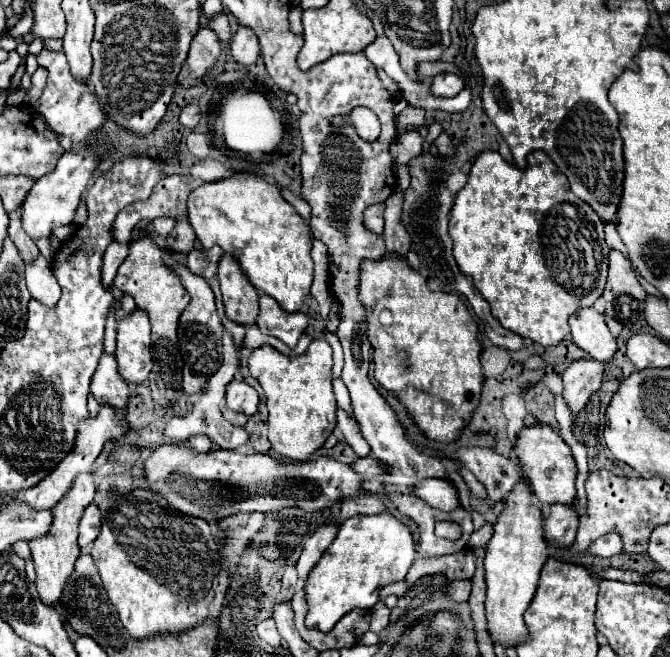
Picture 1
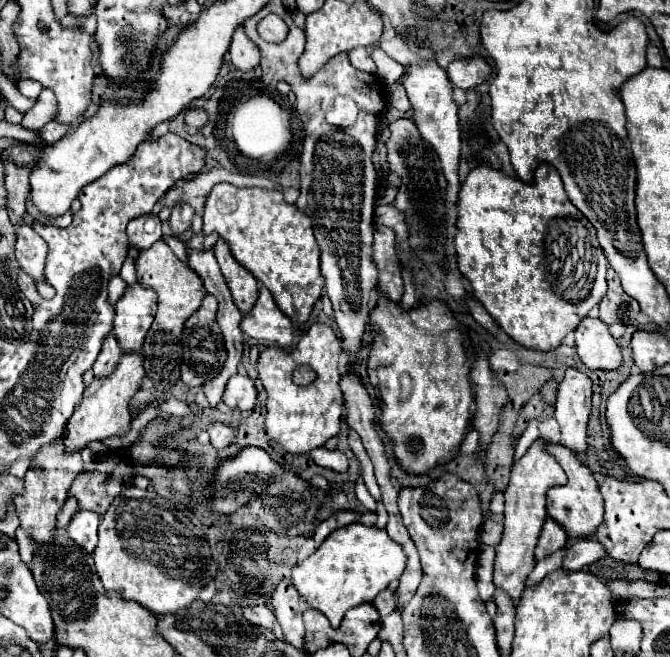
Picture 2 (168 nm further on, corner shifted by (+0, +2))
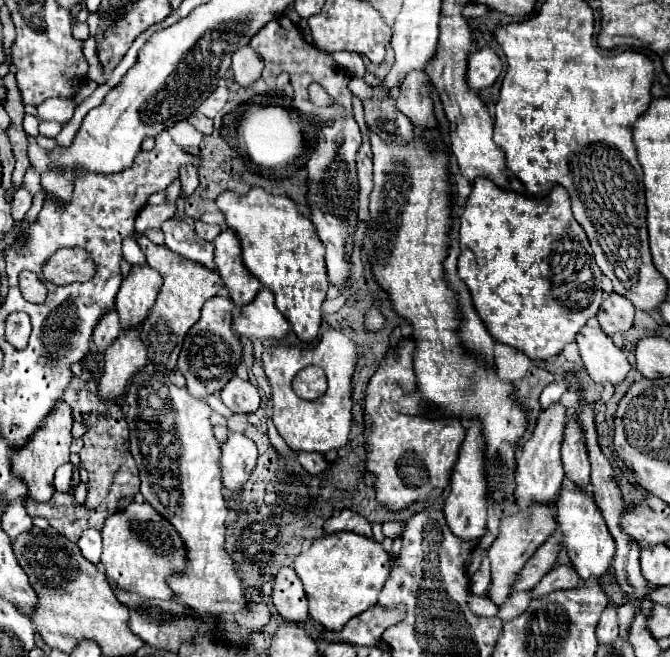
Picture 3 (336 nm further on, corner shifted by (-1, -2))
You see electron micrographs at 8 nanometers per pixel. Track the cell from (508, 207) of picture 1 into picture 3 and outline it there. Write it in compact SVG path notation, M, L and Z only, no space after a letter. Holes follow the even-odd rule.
M478 178L472 186L472 192L466 200L464 212L460 216L460 280L468 286L468 290L472 290L472 304L476 306L476 312L480 314L480 318L482 318L486 330L492 334L492 338L500 344L506 344L506 346L512 346L512 348L524 352L530 360L548 360L552 356L558 356L566 344L574 342L574 336L578 334L578 330L588 322L588 318L592 318L598 312L600 302L602 302L602 288L600 288L602 272L594 262L592 248L588 244L588 238L586 238L582 226L572 216L570 198L562 186L556 186L548 198L530 200L520 194L496 188L488 178Z

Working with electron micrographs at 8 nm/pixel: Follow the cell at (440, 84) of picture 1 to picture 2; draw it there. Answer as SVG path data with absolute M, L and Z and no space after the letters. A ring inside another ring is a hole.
M469 58L469 60L455 60L447 68L447 76L453 86L467 90L479 86L491 74L491 66L483 58Z

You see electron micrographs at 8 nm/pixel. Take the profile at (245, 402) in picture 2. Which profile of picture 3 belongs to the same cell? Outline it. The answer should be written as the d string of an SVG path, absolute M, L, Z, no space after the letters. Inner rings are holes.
M234 376L220 392L222 402L232 412L256 412L260 406L260 394L258 388L252 382L246 382L238 376Z

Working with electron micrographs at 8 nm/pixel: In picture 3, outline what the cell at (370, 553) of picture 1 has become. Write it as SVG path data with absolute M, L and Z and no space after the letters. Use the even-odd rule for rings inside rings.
M336 532L336 534L328 534L314 540L314 544L306 552L298 554L298 558L294 560L294 568L304 584L310 618L322 624L326 630L340 630L350 618L358 616L360 612L368 610L370 606L378 602L378 594L390 572L390 556L384 552L384 548L376 540L364 538L354 532Z

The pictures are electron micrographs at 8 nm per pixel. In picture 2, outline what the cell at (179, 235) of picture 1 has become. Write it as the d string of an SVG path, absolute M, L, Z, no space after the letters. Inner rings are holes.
M181 204L177 206L173 212L171 212L171 218L169 218L169 226L173 230L175 236L181 236L183 232L187 232L191 228L191 220L195 216L195 210L189 206L189 204Z

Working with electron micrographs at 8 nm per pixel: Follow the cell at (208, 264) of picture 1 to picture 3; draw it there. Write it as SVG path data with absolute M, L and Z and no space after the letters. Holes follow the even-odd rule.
M196 220L196 234L200 236L200 238L204 238L204 240L214 240L222 230L220 230L220 226L216 226L216 224L206 224L206 222L200 222L200 220Z

